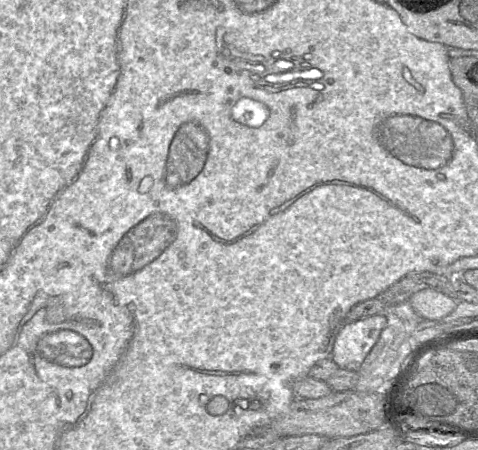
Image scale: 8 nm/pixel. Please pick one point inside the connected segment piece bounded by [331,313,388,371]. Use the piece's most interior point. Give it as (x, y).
(354, 341)

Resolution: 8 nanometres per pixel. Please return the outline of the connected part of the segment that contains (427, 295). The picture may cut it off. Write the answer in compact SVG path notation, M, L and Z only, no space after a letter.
M433 288L414 293L408 300L413 310L423 319L440 320L454 311L458 301Z

